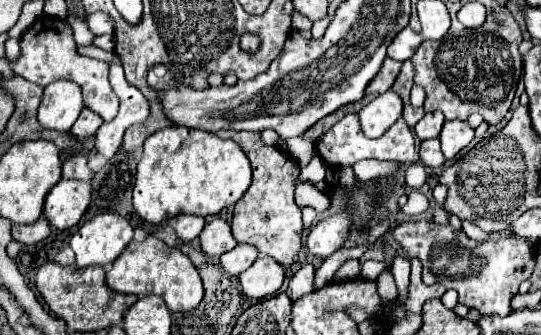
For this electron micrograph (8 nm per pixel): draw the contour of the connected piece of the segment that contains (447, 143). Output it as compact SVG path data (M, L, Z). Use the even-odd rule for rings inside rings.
M461 120L445 122L443 130L439 134L443 156L447 160L455 158L455 154L459 154L473 140L473 136L475 136L475 132L467 122L461 122Z

